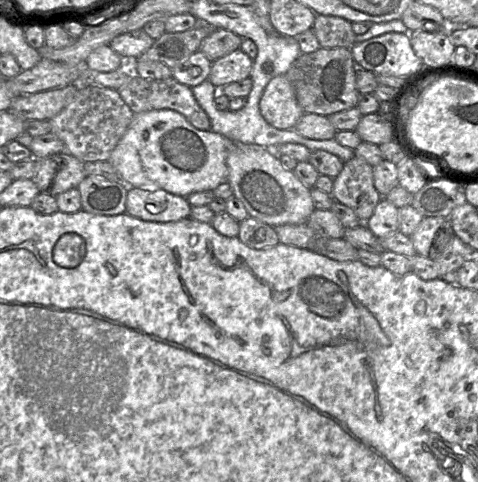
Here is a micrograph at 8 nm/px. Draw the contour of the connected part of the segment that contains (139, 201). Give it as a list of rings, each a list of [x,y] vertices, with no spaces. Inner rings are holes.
[[[128,187],[126,213],[145,221],[172,222],[190,217],[187,197],[163,189]]]

